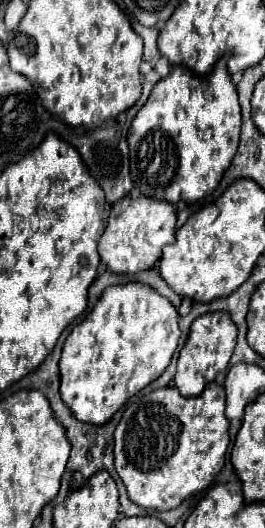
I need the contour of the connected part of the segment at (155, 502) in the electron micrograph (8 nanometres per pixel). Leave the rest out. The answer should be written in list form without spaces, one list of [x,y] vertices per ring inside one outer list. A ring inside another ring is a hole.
[[[210,383],[198,397],[182,397],[176,387],[164,387],[134,399],[124,409],[122,419],[114,431],[114,465],[128,489],[128,497],[138,507],[156,511],[176,509],[186,497],[206,489],[214,481],[224,465],[224,455],[230,443],[224,407],[224,387],[220,387],[218,383]]]

